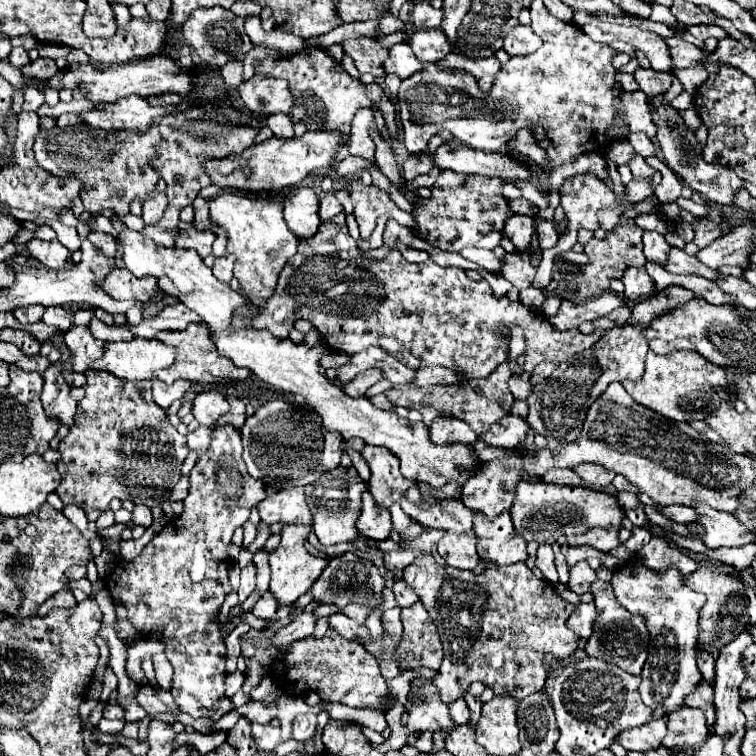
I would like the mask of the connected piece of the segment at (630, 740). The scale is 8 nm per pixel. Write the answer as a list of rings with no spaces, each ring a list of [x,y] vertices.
[[[658,718],[658,720],[652,720],[644,726],[624,730],[622,734],[618,734],[616,742],[622,744],[626,750],[638,750],[638,752],[658,748],[660,740],[666,734],[666,722],[668,722],[668,718]]]

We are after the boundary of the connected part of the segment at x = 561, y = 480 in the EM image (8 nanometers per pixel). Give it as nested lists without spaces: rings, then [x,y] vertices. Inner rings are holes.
[[[566,468],[566,470],[552,470],[550,474],[546,474],[546,478],[542,478],[546,482],[554,482],[554,484],[570,484],[570,486],[578,486],[582,484],[580,478],[574,474],[572,468]]]

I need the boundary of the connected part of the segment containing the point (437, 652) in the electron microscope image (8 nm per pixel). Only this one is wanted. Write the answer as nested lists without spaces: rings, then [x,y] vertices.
[[[416,602],[410,608],[402,610],[402,626],[404,636],[396,650],[398,658],[402,660],[402,668],[406,668],[406,654],[412,652],[422,668],[438,670],[444,656],[442,644],[438,632],[434,630],[434,622],[430,622],[430,616],[426,614],[422,602]]]

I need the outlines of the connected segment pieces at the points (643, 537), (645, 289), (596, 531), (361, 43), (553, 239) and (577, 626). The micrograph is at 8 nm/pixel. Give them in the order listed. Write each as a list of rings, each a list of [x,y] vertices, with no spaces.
[[[636,526],[636,528],[632,530],[632,536],[624,542],[624,546],[626,546],[626,550],[628,550],[628,552],[640,552],[640,550],[642,550],[642,546],[650,542],[650,538],[652,538],[652,534],[650,534],[648,530],[644,530],[644,528],[638,528],[638,526]]]
[[[630,268],[626,270],[626,274],[622,276],[622,282],[626,286],[626,292],[624,296],[630,300],[630,302],[638,302],[638,300],[644,300],[648,296],[652,296],[656,292],[656,286],[654,286],[654,280],[650,278],[650,274],[646,272],[646,268]]]
[[[610,526],[610,528],[595,527],[579,536],[571,536],[568,546],[591,545],[602,552],[610,552],[612,548],[616,548],[620,544],[618,540],[618,528]]]
[[[358,38],[358,40],[346,40],[342,44],[344,52],[352,56],[356,68],[360,74],[372,74],[376,78],[384,76],[384,60],[388,56],[388,50],[384,50],[376,38]]]
[[[540,222],[538,238],[540,238],[540,248],[548,250],[558,244],[560,234],[552,222]]]
[[[590,602],[590,604],[578,604],[576,610],[572,612],[572,616],[568,618],[568,626],[570,626],[570,630],[574,630],[574,634],[578,634],[580,638],[586,640],[590,636],[594,620],[596,620],[594,602]]]

